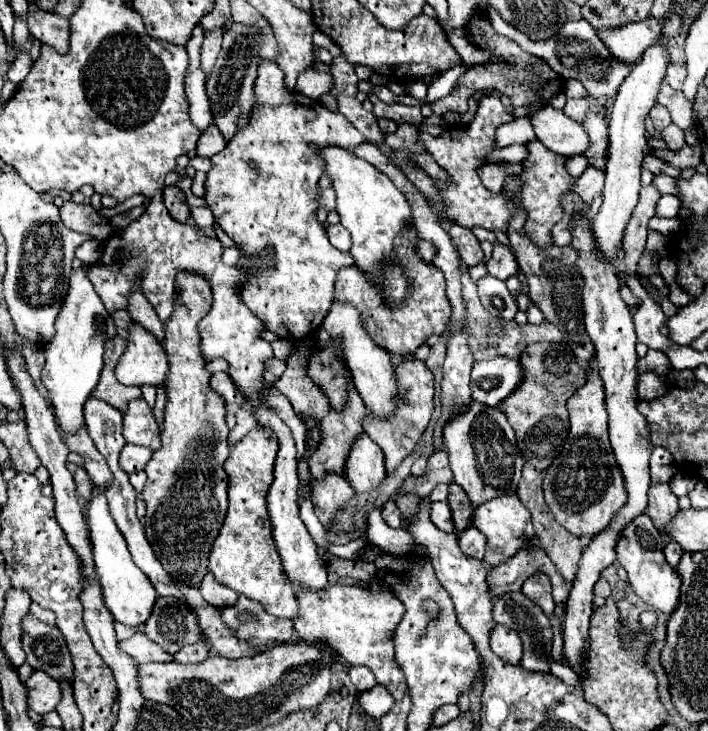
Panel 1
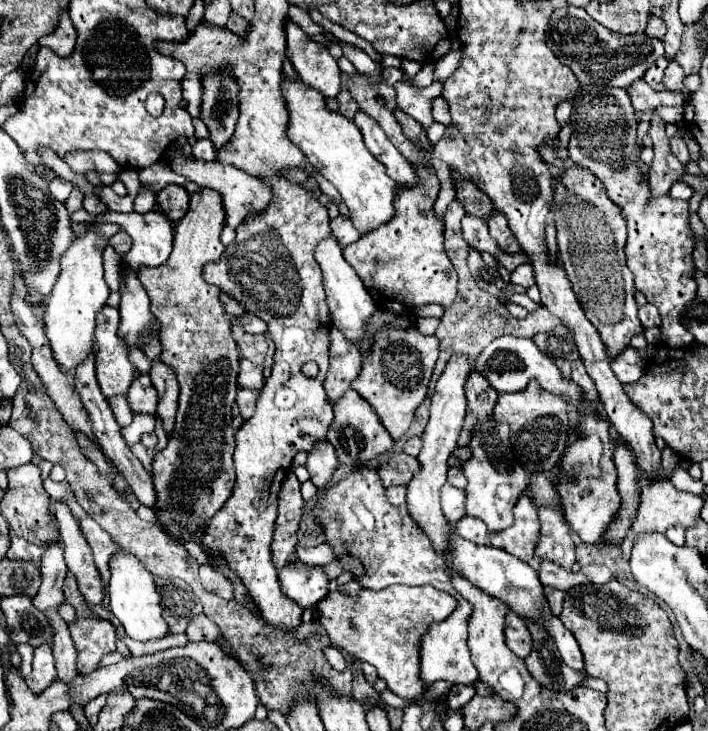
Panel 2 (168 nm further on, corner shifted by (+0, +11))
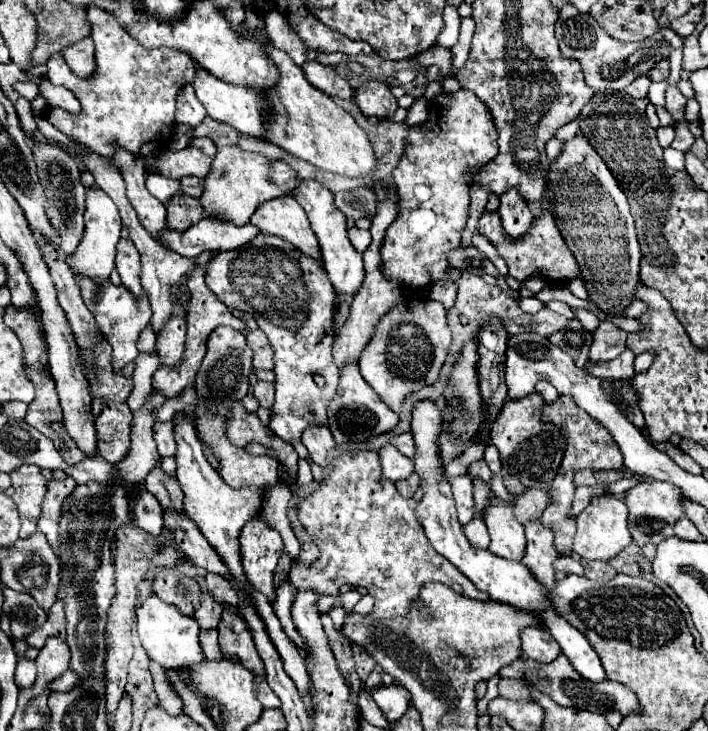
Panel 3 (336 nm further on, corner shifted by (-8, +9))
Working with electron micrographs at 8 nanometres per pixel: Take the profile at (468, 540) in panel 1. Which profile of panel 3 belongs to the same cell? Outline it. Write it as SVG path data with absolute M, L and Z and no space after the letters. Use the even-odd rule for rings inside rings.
M475 515L465 527L463 527L467 539L471 541L473 547L479 549L487 549L489 547L489 533L487 533L487 525L483 523L483 519L479 515Z

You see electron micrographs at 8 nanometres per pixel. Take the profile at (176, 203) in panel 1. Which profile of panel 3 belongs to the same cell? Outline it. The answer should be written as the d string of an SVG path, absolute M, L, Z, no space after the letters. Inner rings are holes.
M177 193L167 201L167 225L177 231L185 231L191 223L197 223L203 217L203 207L199 207L197 197Z

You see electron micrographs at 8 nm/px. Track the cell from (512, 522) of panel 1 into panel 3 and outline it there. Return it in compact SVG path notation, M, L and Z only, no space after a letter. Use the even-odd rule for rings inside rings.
M527 521L525 535L527 547L521 561L535 573L539 583L543 583L547 589L553 589L553 561L557 559L557 553L553 549L553 533L545 529L541 521Z

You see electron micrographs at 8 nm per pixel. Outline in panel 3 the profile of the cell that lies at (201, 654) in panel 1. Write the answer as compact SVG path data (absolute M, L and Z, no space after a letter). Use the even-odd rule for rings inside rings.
M203 593L201 607L195 611L195 621L201 629L217 629L217 625L221 623L221 613L223 611L219 611L219 603Z

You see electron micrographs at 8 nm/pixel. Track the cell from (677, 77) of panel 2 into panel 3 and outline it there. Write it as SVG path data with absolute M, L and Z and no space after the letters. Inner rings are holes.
M677 83L669 85L669 89L667 89L667 93L665 93L665 109L667 109L667 111L673 115L675 123L685 121L685 117L683 117L685 103L687 103L687 99L685 99L685 97L683 97L683 93L679 91Z

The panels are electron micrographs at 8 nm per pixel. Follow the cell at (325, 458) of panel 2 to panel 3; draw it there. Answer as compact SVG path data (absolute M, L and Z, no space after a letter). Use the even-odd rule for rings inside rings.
M309 427L303 433L303 445L319 467L327 467L327 457L337 449L337 443L327 427Z

